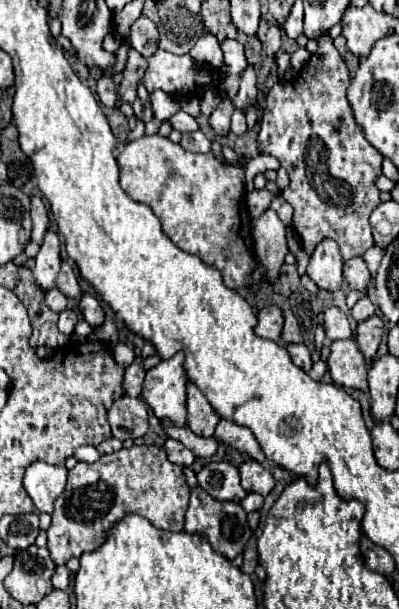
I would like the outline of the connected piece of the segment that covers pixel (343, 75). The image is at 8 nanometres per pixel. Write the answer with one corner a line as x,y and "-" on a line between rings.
329,34
321,36
319,50
305,68
299,72
299,78
291,80
287,86
273,86
267,92
261,132
257,138
257,148
261,154
275,156
281,166
287,170
291,184
281,190
281,196
295,208
293,214
293,230
301,240
307,256
315,250
315,246
331,238
339,244
343,260
353,256
363,256
365,250
373,246
373,234
369,226
369,214
379,206
379,190
375,188
375,178
381,174
383,156
365,140
363,130
357,126
349,102
347,102
347,86
349,86
349,70
333,46

